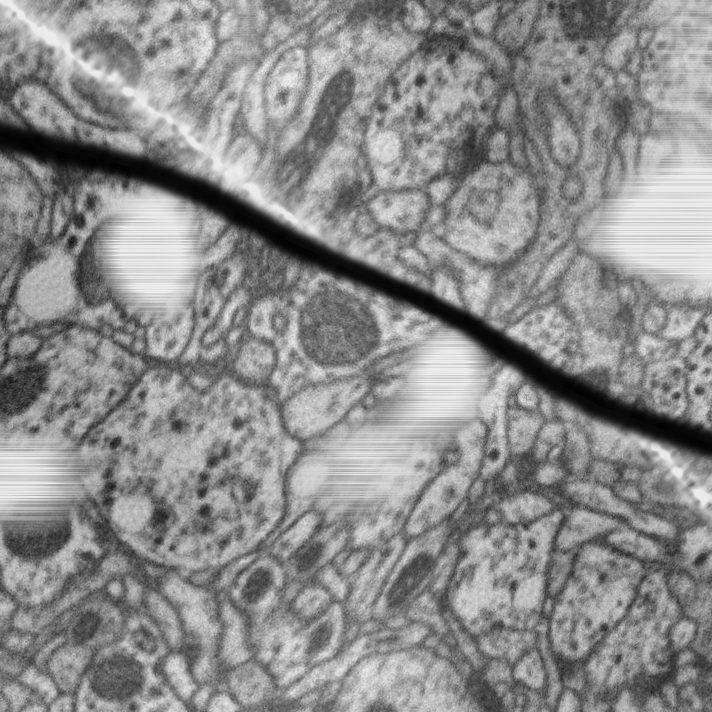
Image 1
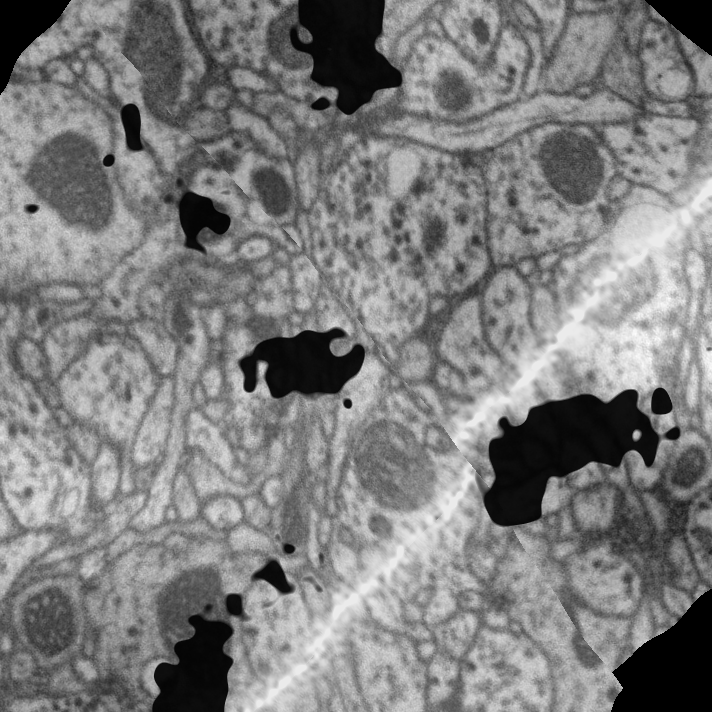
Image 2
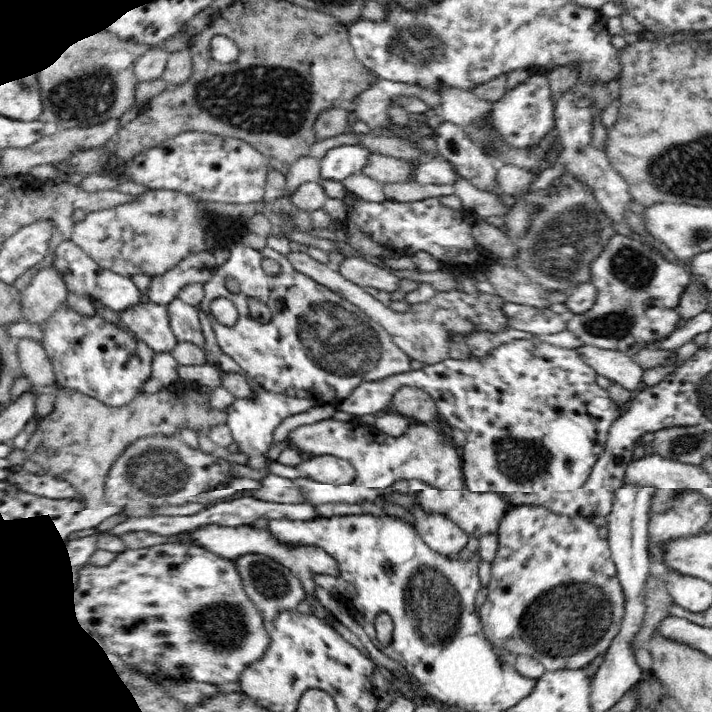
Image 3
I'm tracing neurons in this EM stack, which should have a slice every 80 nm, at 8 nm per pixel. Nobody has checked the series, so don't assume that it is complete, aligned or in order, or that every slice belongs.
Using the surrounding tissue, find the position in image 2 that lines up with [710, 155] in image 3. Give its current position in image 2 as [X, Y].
[57, 188]

